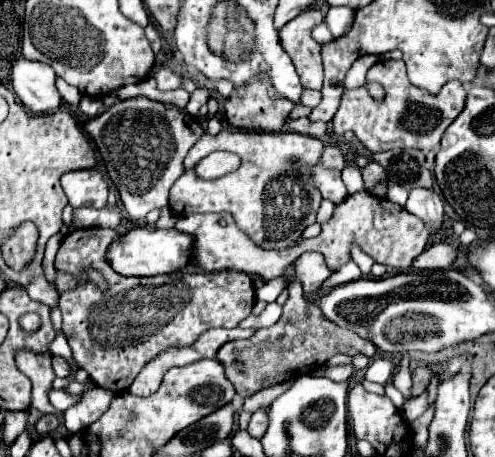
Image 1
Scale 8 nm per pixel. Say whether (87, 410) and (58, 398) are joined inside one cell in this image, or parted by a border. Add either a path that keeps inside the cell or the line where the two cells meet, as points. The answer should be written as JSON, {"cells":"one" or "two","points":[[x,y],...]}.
{"cells":"two","points":[[62,413],[66,411],[66,409],[76,406],[77,404],[80,404],[82,400],[82,394]]}

